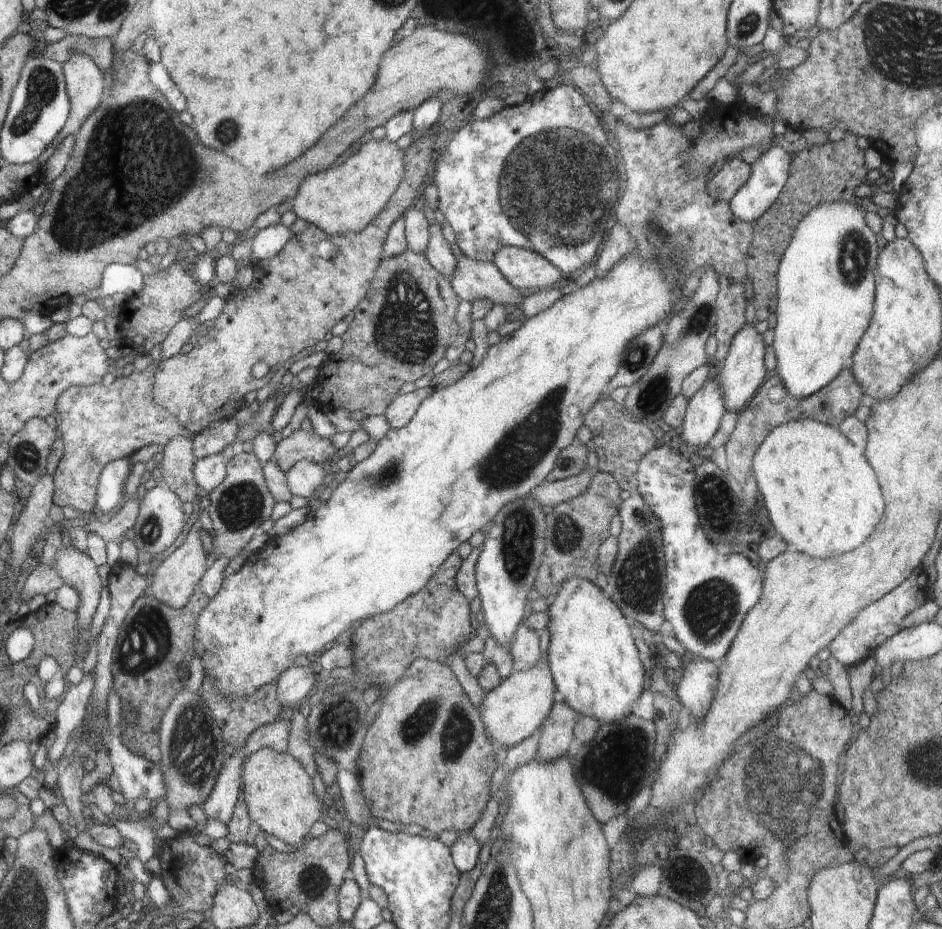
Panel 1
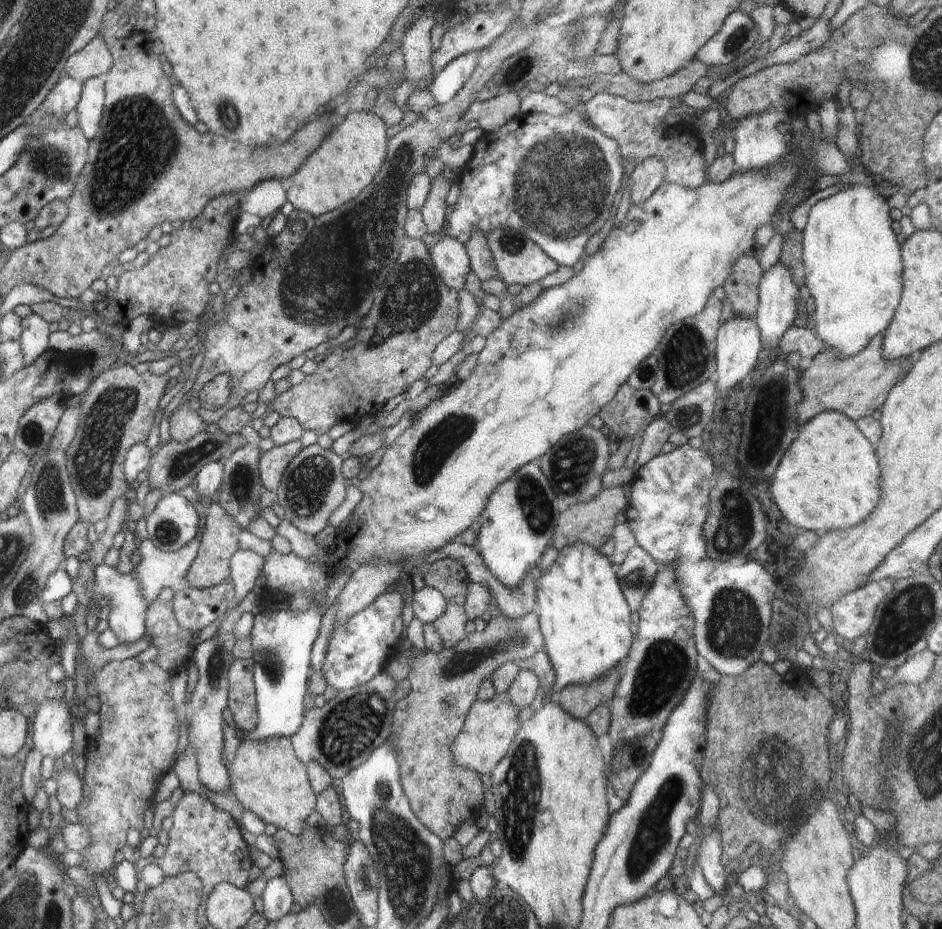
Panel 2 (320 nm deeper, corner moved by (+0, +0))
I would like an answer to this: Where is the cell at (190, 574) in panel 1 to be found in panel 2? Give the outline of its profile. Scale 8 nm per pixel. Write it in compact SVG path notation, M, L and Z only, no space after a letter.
M207 502L204 525L196 558L185 578L190 586L201 589L222 583L222 580L230 574L230 558L238 550L238 538L242 532L242 527L220 503Z

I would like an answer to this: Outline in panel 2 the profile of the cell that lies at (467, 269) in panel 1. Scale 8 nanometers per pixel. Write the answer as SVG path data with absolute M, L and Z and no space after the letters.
M450 236L429 247L429 253L444 284L459 291L464 288L467 274L471 271L465 245Z

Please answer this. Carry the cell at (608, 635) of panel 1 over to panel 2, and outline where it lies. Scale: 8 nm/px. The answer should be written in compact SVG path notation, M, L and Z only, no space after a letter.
M576 541L560 549L552 565L544 572L537 572L536 581L535 611L544 637L544 651L556 671L555 683L548 689L545 698L557 696L565 686L589 683L624 662L635 629L630 623L631 610L621 591L616 568L609 557L588 543Z

